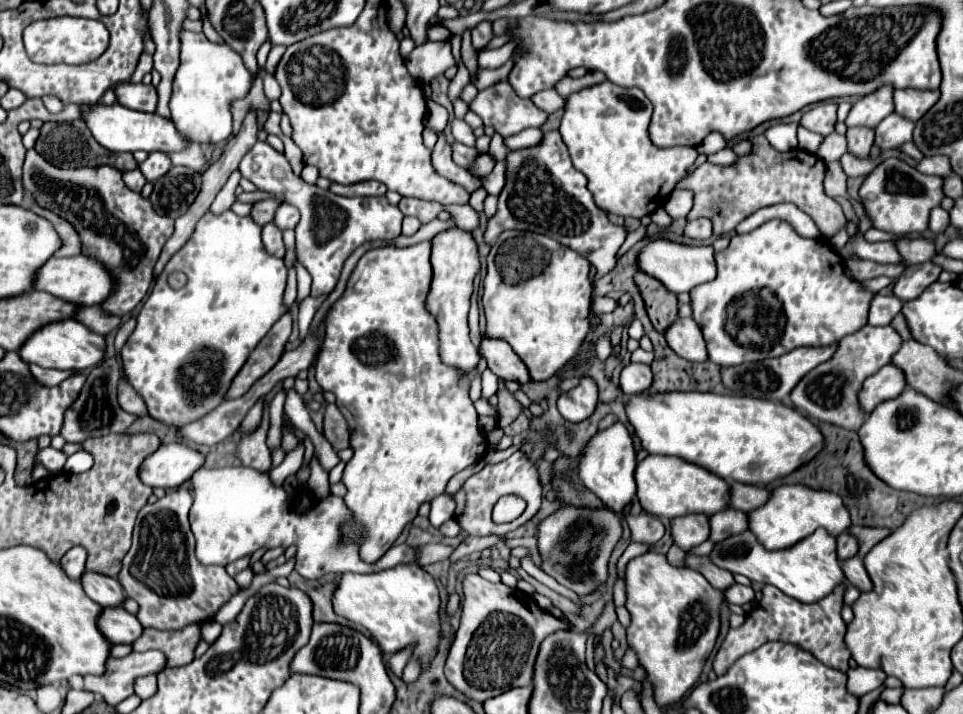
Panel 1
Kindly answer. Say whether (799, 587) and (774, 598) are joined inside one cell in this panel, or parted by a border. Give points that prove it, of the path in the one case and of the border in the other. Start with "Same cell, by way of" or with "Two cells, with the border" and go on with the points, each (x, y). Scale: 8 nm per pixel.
Two cells, with the border (764, 584), (773, 585), (780, 589), (782, 593), (802, 603), (817, 603), (826, 595), (832, 594), (833, 590), (840, 586), (840, 583), (845, 582)

